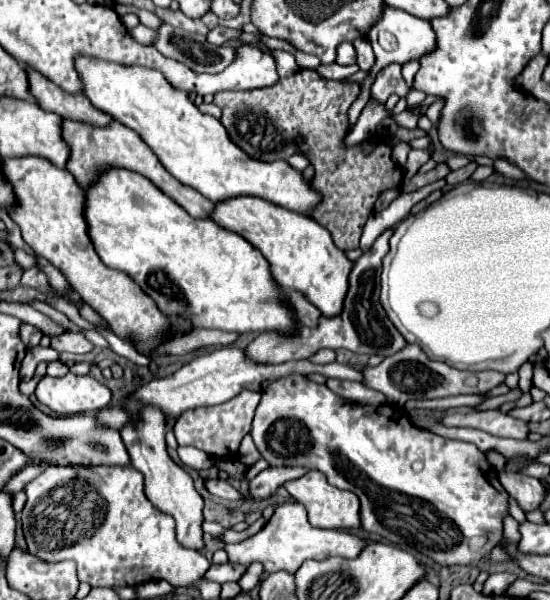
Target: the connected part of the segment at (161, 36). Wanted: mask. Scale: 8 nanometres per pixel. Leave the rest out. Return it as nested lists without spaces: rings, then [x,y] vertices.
[[[162,23],[156,29],[156,39],[152,41],[152,47],[156,47],[164,57],[188,65],[196,73],[220,73],[236,57],[236,49],[232,45],[214,47],[206,41],[204,35],[174,29],[168,23]]]

